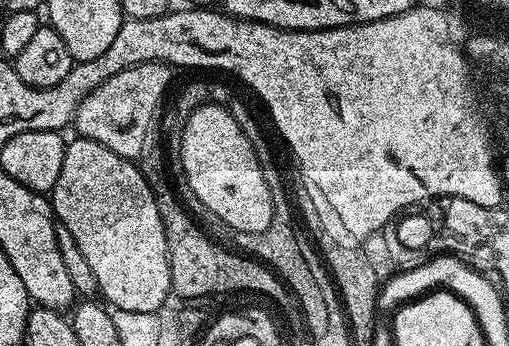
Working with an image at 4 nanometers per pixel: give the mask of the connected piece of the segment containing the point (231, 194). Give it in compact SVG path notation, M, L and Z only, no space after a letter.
M207 103L193 110L187 124L185 124L184 133L181 136L180 158L183 163L185 177L189 180L190 189L197 194L197 198L200 199L213 214L217 214L217 217L221 218L221 222L227 223L229 227L235 231L260 232L269 226L269 222L273 222L273 214L275 213L275 207L273 206L273 187L268 182L265 182L261 162L258 161L253 146L245 134L242 133L241 126L238 125L238 115L236 115L235 112L231 113L229 108L230 107L224 106L222 103Z

